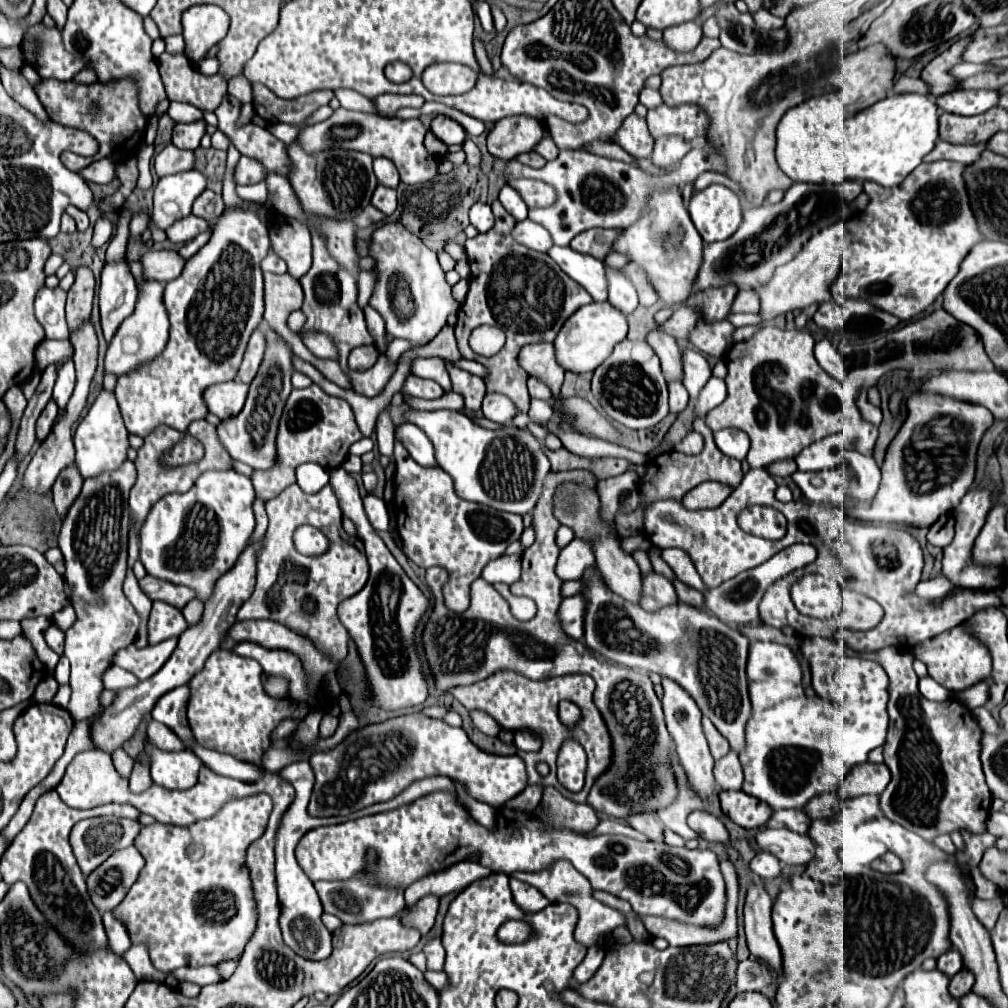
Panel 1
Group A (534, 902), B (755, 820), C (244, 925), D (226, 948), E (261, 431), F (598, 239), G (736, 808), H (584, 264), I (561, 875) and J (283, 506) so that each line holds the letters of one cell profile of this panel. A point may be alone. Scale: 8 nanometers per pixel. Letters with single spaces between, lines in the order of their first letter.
A
B G
C D
E
F
H
I
J

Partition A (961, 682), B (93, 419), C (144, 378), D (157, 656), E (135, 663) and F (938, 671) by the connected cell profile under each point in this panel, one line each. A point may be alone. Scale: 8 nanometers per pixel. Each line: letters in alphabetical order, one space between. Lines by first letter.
A F
B
C
D E

